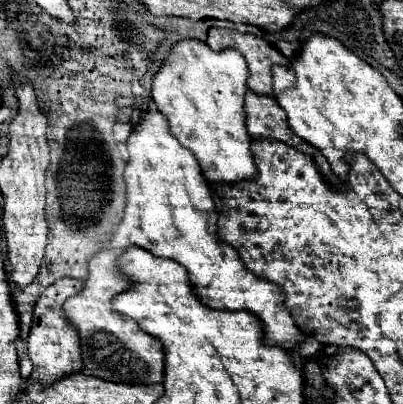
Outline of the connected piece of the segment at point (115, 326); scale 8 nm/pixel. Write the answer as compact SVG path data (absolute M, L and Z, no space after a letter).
M106 249L92 257L90 275L84 281L84 289L64 303L64 313L68 321L80 333L82 361L86 373L116 381L116 383L162 383L164 381L164 347L162 343L144 333L130 317L124 317L112 309L112 299L130 289L130 279L120 271L120 257L124 249Z

